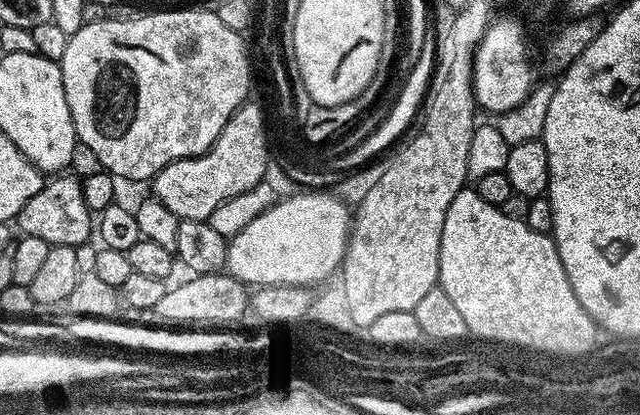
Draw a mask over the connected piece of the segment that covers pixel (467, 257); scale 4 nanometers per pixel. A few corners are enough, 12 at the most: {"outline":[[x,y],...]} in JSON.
{"outline":[[464,187],[437,284],[467,330],[585,349],[550,233]]}

